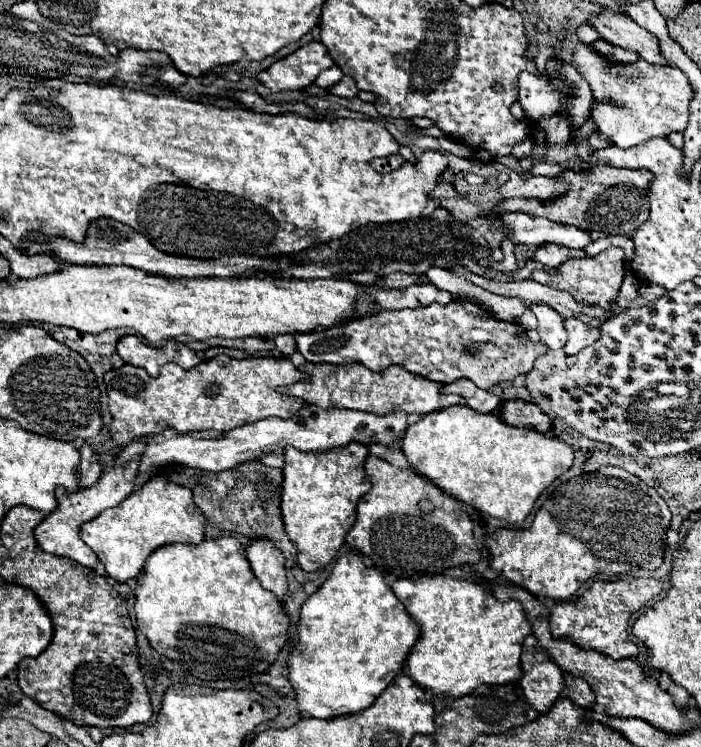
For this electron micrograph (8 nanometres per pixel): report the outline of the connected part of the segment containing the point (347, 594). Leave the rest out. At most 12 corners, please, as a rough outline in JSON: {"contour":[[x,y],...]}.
{"contour":[[341,555],[301,607],[289,681],[305,717],[359,713],[419,625]]}

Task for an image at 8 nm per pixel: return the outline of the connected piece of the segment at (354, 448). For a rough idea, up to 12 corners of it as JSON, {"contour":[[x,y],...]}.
{"contour":[[369,447],[285,449],[281,511],[303,571],[345,543]]}

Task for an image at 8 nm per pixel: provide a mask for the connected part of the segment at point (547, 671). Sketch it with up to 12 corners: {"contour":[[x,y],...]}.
{"contour":[[539,645],[521,655],[521,689],[543,715],[563,689],[563,671]]}

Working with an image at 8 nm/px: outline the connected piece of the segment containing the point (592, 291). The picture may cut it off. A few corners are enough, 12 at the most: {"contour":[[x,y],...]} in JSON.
{"contour":[[625,251],[567,259],[533,279],[611,311]]}

